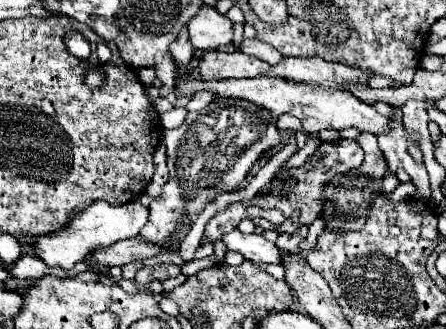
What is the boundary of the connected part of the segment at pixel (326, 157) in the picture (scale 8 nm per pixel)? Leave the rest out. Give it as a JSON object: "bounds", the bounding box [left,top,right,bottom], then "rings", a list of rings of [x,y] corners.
{"bounds":[252,141,364,233],"rings":[[[336,141],[336,143],[322,143],[310,157],[308,161],[298,167],[298,169],[290,169],[288,173],[282,171],[282,177],[288,175],[288,181],[296,181],[296,187],[292,187],[288,191],[288,195],[256,195],[252,199],[252,205],[260,207],[260,209],[280,209],[284,215],[286,215],[286,223],[276,227],[278,233],[294,233],[296,231],[296,223],[290,221],[290,215],[292,211],[298,207],[300,209],[300,221],[298,225],[306,225],[306,223],[312,223],[316,217],[318,217],[318,209],[320,209],[320,203],[324,203],[324,191],[320,191],[318,187],[326,187],[328,183],[332,183],[332,179],[340,173],[346,173],[350,169],[356,169],[360,167],[364,161],[364,151],[362,147],[356,143],[356,141]]]}

